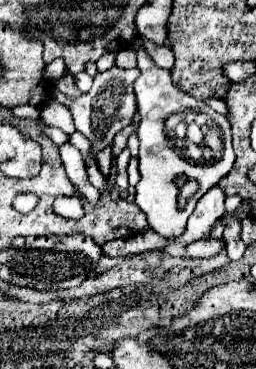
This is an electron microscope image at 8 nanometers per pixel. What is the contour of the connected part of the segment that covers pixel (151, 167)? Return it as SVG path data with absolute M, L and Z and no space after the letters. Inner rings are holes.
M136 40L132 44L132 50L136 50L138 56L138 68L140 76L134 82L134 92L138 100L138 112L142 116L138 126L138 138L140 138L140 182L136 184L136 204L142 208L142 212L148 218L148 224L158 232L160 236L180 236L186 228L186 222L196 206L196 202L218 184L220 178L228 174L228 170L234 164L234 152L230 144L230 124L224 116L220 116L220 128L224 130L224 150L222 158L208 164L208 166L192 166L192 162L184 162L172 146L168 144L168 138L164 134L164 122L172 114L188 111L199 111L216 116L216 112L203 101L186 96L182 90L178 90L170 80L170 70L164 70L152 62L152 58L142 50L142 40Z

